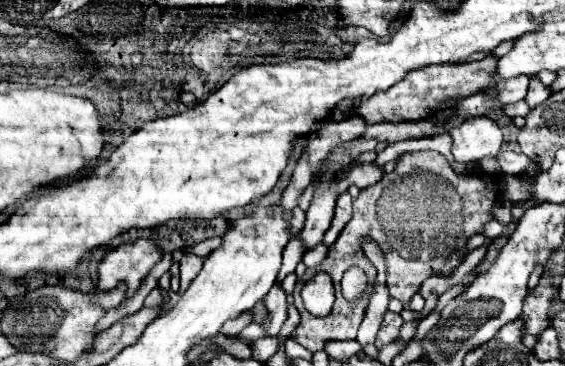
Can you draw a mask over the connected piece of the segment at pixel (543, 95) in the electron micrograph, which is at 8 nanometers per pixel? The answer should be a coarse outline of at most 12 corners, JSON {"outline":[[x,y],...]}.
{"outline":[[537,76],[529,82],[527,104],[531,110],[549,98],[547,86]]}

